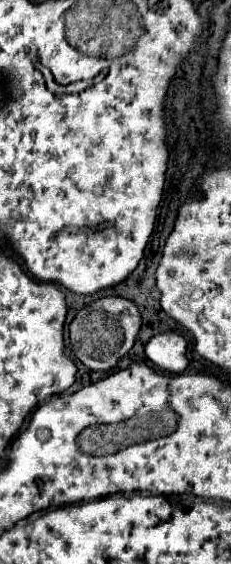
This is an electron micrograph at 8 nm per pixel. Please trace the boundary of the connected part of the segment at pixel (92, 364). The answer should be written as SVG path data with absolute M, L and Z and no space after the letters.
M106 296L90 306L82 308L70 322L70 350L90 370L106 372L118 364L118 360L130 352L140 330L140 312L134 302L120 296Z

